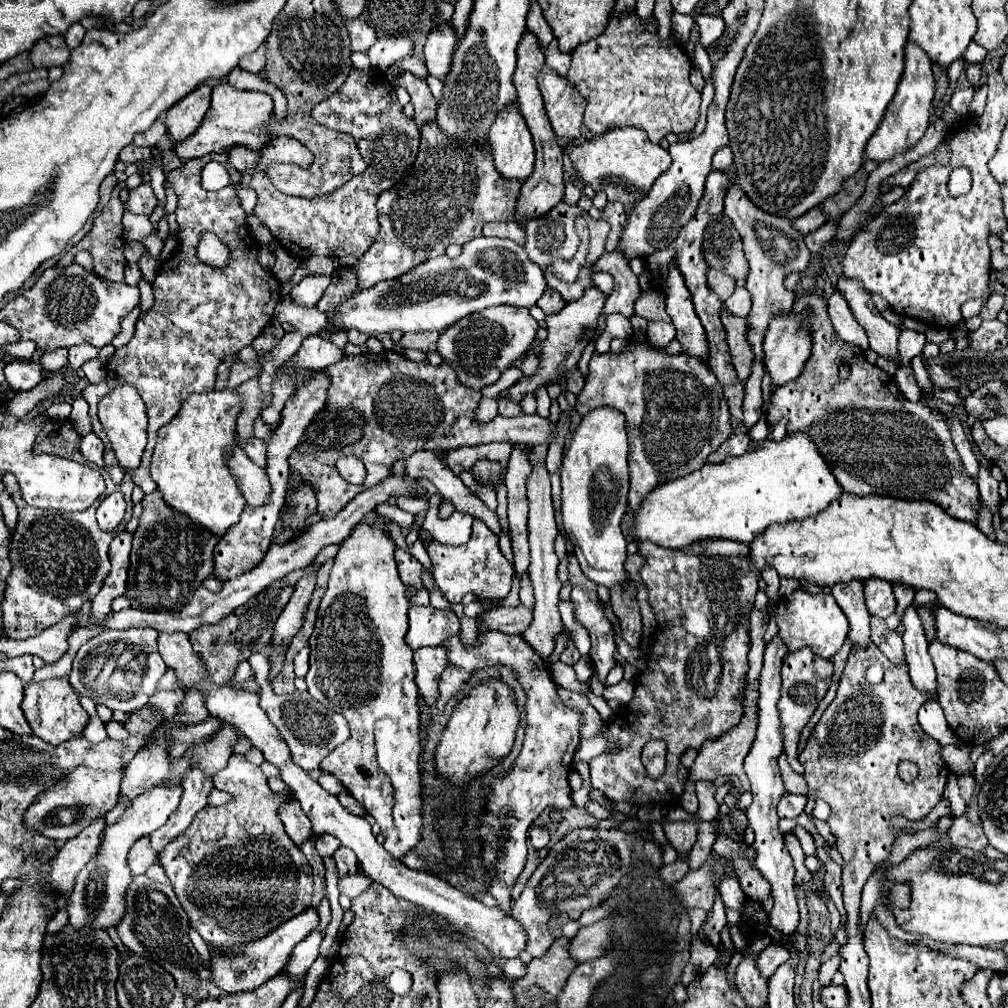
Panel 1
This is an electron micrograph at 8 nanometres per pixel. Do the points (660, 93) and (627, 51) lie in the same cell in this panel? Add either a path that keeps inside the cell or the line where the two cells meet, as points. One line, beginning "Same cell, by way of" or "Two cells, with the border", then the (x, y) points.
Same cell, by way of (646, 83), (633, 68)

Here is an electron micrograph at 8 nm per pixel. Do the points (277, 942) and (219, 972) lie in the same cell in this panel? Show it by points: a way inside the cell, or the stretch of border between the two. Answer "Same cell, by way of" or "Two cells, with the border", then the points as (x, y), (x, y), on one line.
Same cell, by way of (269, 968), (233, 986)

